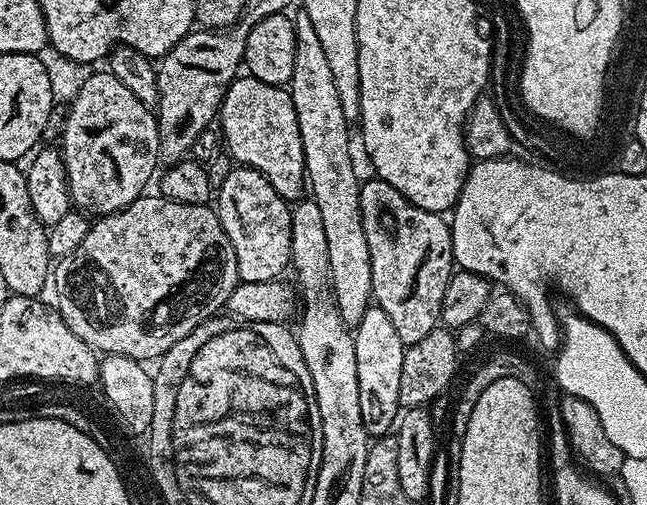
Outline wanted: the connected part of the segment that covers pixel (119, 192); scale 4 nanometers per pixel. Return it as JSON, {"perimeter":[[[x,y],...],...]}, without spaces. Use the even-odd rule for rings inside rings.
{"perimeter":[[[100,70],[93,71],[92,76],[86,79],[86,84],[78,90],[76,96],[67,105],[67,116],[62,135],[63,142],[62,155],[66,166],[66,174],[68,175],[68,189],[72,195],[73,205],[88,214],[93,214],[92,212],[96,212],[95,214],[107,214],[130,206],[130,202],[138,199],[147,189],[144,187],[147,186],[148,179],[152,176],[152,171],[158,168],[160,155],[158,154],[158,126],[156,125],[155,111],[146,107],[142,102],[138,102],[138,98],[134,98],[134,94],[130,94],[130,90],[126,90],[126,86],[122,86],[122,82],[118,82],[118,78],[114,78],[114,74],[107,70],[101,70],[101,72]]]}

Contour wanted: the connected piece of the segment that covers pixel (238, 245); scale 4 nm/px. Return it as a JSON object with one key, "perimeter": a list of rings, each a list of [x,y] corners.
{"perimeter":[[[244,165],[234,166],[217,189],[216,209],[234,246],[241,283],[279,279],[287,271],[292,254],[292,208],[260,171]]]}

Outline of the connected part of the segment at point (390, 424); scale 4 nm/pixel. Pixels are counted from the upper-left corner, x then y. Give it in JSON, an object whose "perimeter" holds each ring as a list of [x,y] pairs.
{"perimeter":[[[373,306],[362,314],[362,322],[358,322],[354,330],[354,358],[358,366],[358,406],[362,406],[362,422],[369,437],[389,435],[401,415],[398,386],[402,378],[405,347],[386,310]]]}

